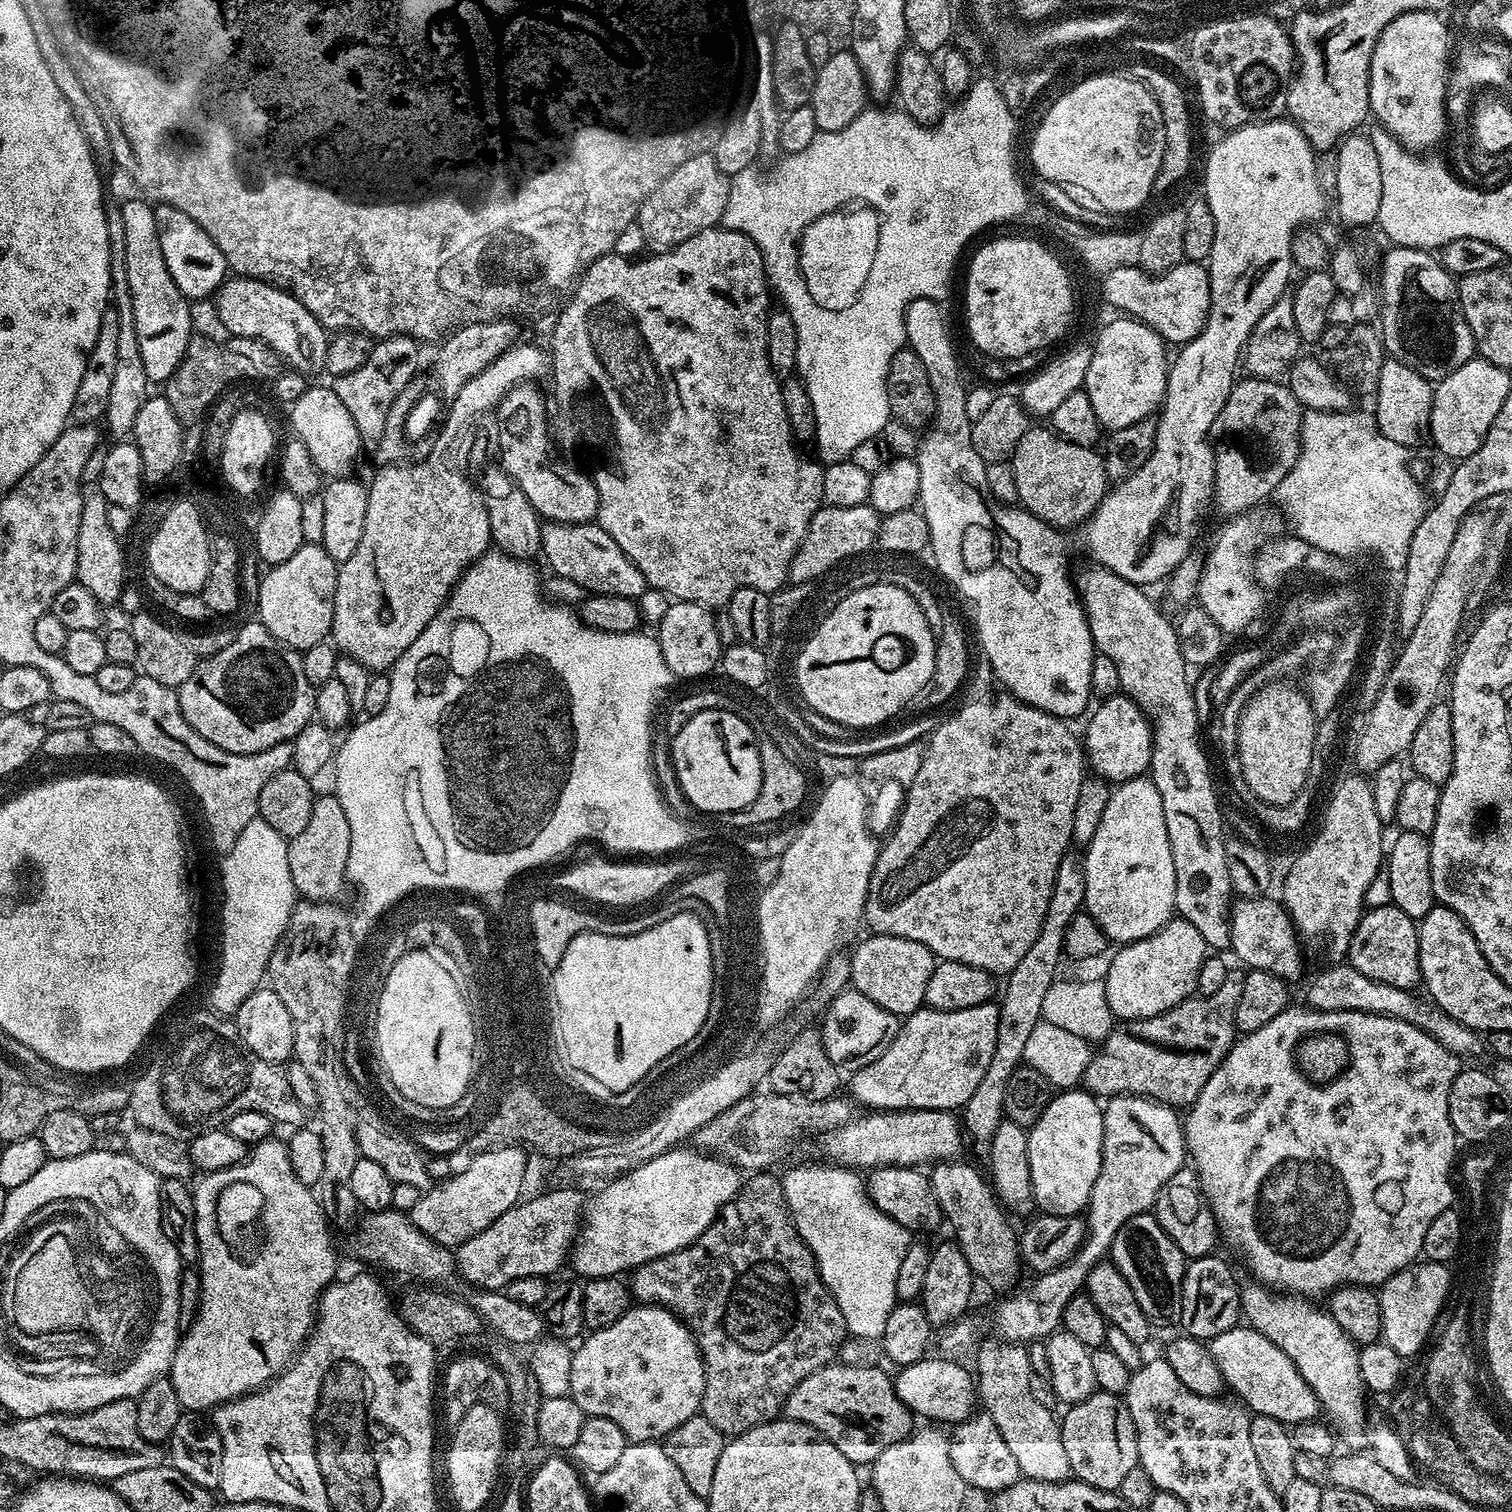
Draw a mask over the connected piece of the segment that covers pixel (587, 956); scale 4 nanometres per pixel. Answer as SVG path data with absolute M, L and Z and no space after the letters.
M687 910L673 911L665 921L656 926L629 936L607 936L601 932L583 932L578 934L566 946L566 954L562 954L562 962L558 962L552 973L552 993L557 1002L557 1012L560 1015L560 1024L564 1027L565 1043L568 1044L569 1055L580 1068L587 1069L592 1076L599 1077L602 1086L609 1093L626 1091L634 1086L644 1074L658 1066L668 1054L684 1047L684 1044L694 1038L699 1028L706 1022L707 1012L710 1010L712 992L712 960L709 925L699 920L692 912Z

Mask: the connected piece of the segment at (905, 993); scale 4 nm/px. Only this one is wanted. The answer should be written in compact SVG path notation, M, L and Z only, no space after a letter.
M876 933L868 936L848 960L851 987L898 1018L908 1017L925 1007L926 986L930 983L930 974L934 974L938 957L922 946L922 942L914 942L910 938Z

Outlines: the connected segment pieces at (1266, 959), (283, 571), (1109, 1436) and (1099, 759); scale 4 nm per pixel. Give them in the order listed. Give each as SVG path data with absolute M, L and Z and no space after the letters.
M1271 895L1246 896L1237 899L1232 905L1232 914L1228 917L1230 922L1230 952L1233 952L1242 963L1248 964L1249 969L1257 968L1266 970L1275 976L1281 976L1283 980L1295 982L1304 972L1304 952L1302 941L1297 933L1296 925L1288 917L1288 911L1284 909L1279 899L1271 900Z
M303 544L286 562L267 569L256 604L260 607L259 623L278 642L303 654L310 646L329 639L334 622L334 590L338 565L321 544Z
M1097 1390L1065 1412L1068 1413L1064 1420L1062 1416L1059 1425L1071 1475L1098 1490L1116 1492L1122 1486L1126 1473L1140 1463L1134 1418L1130 1418L1128 1405L1117 1393Z
M1123 694L1095 706L1096 713L1089 718L1084 736L1082 732L1082 747L1091 771L1113 785L1143 777L1152 762L1152 726L1144 709Z

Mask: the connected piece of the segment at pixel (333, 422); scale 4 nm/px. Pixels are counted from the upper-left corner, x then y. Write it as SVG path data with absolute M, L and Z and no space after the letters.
M305 387L304 393L291 401L292 428L295 439L306 442L306 450L310 450L310 458L314 458L314 466L328 478L348 478L353 475L352 467L360 456L362 441L358 434L358 426L354 426L354 418L350 418L350 410L342 406L342 398L338 398L335 387Z

